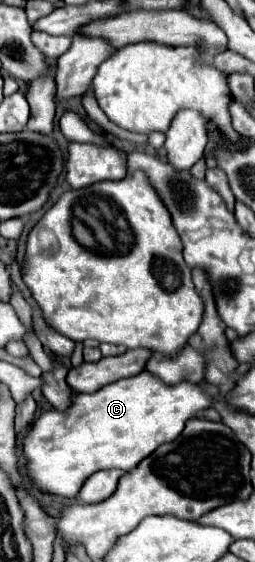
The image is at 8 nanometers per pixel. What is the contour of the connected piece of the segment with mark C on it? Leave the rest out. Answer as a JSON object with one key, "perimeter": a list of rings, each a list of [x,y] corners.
{"perimeter":[[[145,370],[137,376],[107,384],[93,394],[75,394],[73,404],[67,412],[57,412],[51,408],[35,420],[35,426],[31,426],[31,434],[27,434],[23,444],[23,456],[27,460],[29,478],[37,488],[49,494],[73,498],[77,496],[83,482],[91,474],[107,468],[121,468],[125,472],[133,470],[143,458],[155,452],[161,444],[175,440],[183,432],[187,420],[197,418],[203,410],[211,406],[213,398],[205,392],[201,384],[179,382],[175,386],[169,386]]]}

